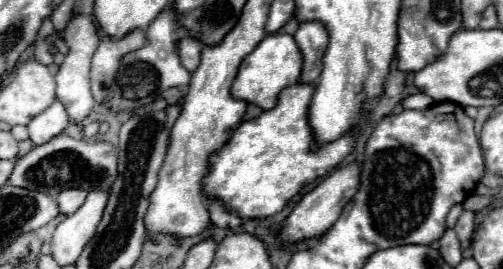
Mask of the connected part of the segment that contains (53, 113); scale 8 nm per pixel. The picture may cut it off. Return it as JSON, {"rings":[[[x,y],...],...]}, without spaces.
{"rings":[[[54,102],[48,110],[32,118],[32,122],[28,124],[30,140],[34,146],[46,144],[54,136],[58,136],[66,126],[68,126],[68,114],[64,114],[64,106],[60,106],[60,102]]]}

